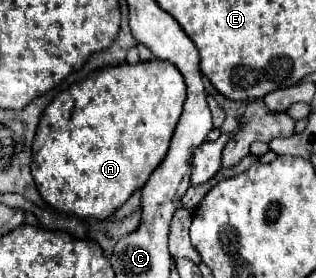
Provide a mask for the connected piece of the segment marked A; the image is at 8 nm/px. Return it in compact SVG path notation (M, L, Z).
M157 58L95 70L83 82L57 94L57 98L43 110L33 140L31 174L43 200L61 212L77 214L81 218L109 218L135 190L145 186L149 174L165 158L171 134L181 116L183 100L183 76L171 62Z

